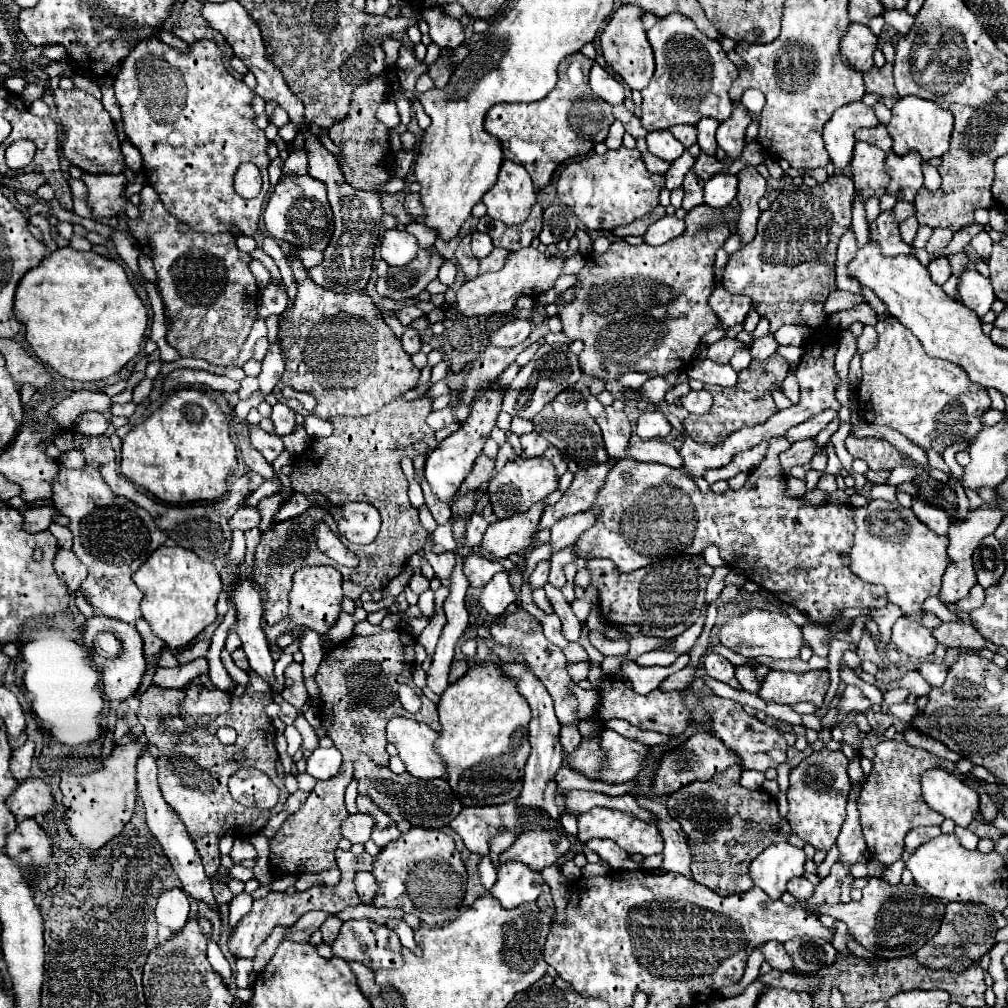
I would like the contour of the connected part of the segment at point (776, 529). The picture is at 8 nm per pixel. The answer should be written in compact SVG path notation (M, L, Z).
M781 435L771 438L769 445L771 449L768 449L763 463L753 473L749 473L745 487L741 491L729 489L723 495L717 495L713 491L703 495L695 481L689 479L683 469L671 469L659 463L643 465L633 459L615 461L605 479L605 485L599 489L597 499L591 507L597 513L597 521L577 539L575 555L581 559L605 557L611 559L617 565L617 569L621 569L621 573L629 573L647 567L649 561L655 561L659 557L703 553L705 547L715 543L721 547L721 557L727 561L729 567L743 569L749 575L749 579L761 583L761 587L777 595L779 601L807 613L813 623L837 617L839 611L845 607L885 605L887 597L881 585L865 583L849 571L849 549L853 545L855 509L851 505L839 507L833 503L813 507L805 505L801 499L787 499L783 481L785 477L779 467L779 454L789 449L791 441L787 441Z

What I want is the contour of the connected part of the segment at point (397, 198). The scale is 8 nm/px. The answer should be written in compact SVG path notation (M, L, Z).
M401 191L401 193L395 193L395 195L381 195L381 201L383 201L383 211L385 213L395 215L399 223L407 225L407 223L413 223L415 217L405 211L405 207L403 207L404 197L405 193Z

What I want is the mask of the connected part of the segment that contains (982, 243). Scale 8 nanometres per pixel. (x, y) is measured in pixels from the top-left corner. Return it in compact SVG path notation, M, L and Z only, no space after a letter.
M981 231L979 235L975 235L973 237L973 241L971 241L971 247L977 251L977 255L979 257L989 257L989 253L991 253L991 245L993 245L993 241L991 241L991 237L987 235L987 231Z

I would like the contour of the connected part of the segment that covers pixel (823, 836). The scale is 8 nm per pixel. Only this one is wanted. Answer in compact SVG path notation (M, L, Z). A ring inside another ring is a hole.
M823 749L819 753L817 765L797 765L791 769L791 783L787 791L787 821L793 833L797 833L805 843L813 845L819 851L829 851L835 845L841 825L845 821L845 805L851 791L847 765L849 759L841 751Z

